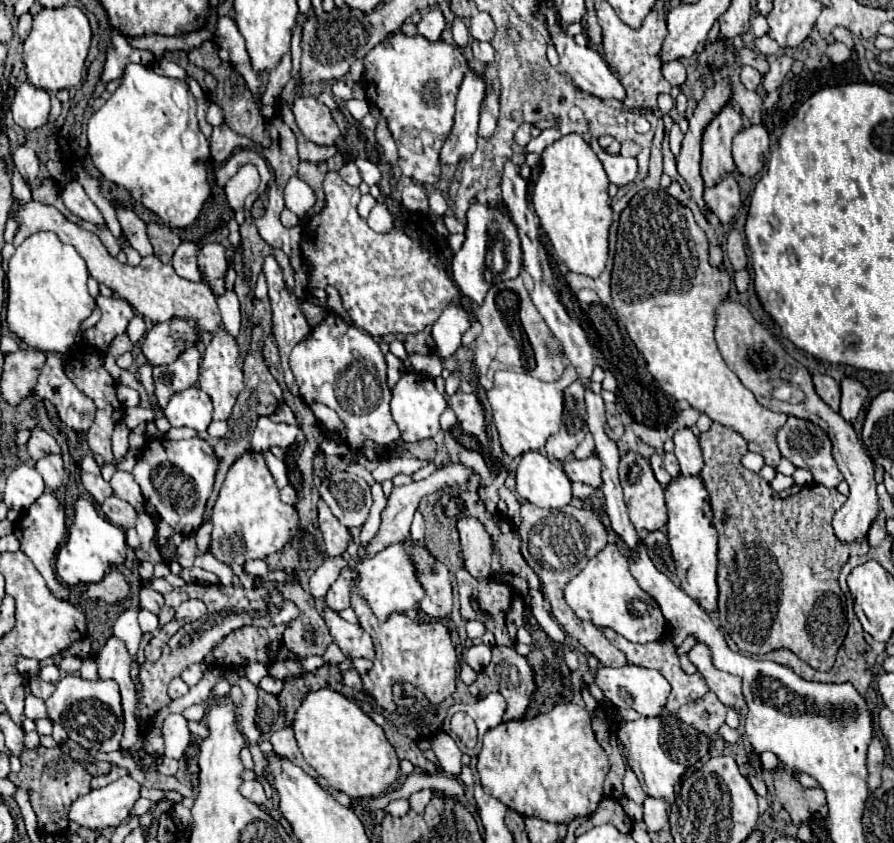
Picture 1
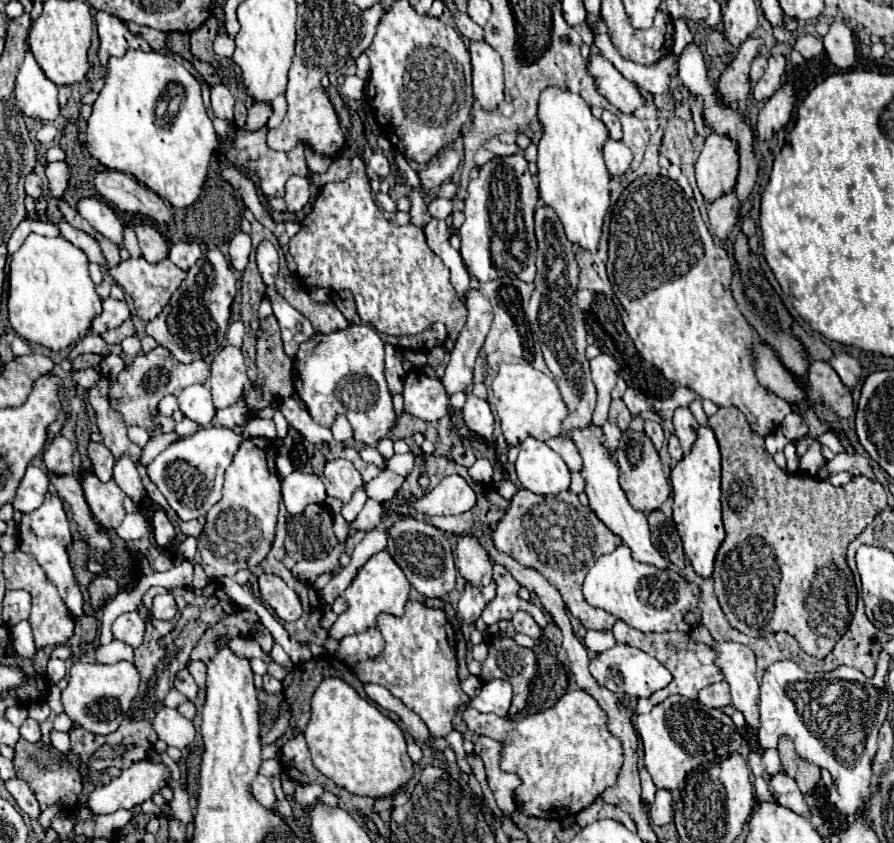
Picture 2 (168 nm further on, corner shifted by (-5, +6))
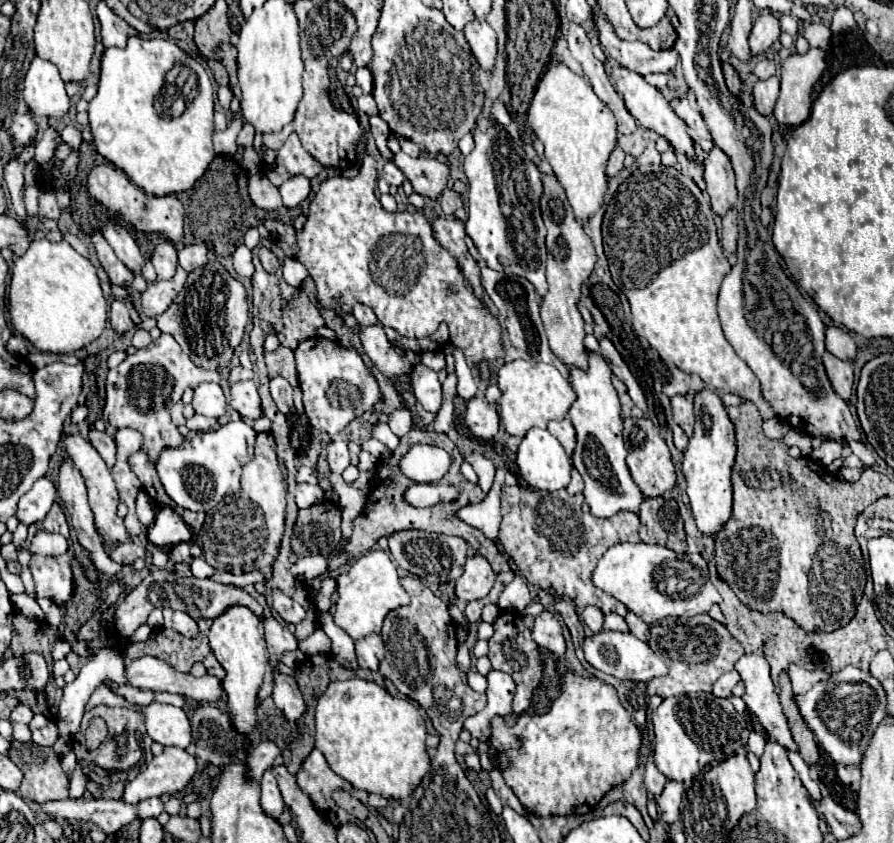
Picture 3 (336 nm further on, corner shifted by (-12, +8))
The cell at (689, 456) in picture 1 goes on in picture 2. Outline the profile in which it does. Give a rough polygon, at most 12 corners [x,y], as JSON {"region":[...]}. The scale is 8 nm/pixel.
{"region":[[688,407],[674,411],[674,433],[684,453],[690,453],[696,439],[694,415]]}

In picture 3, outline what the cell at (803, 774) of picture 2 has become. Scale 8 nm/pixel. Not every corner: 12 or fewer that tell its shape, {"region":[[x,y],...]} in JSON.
{"region":[[781,675],[783,713],[793,741],[807,765],[819,761],[813,733],[805,729],[797,705],[793,705],[791,681]]}

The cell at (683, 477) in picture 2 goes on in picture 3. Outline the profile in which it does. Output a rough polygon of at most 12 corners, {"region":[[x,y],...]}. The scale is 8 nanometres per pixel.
{"region":[[717,391],[695,395],[681,471],[699,533],[731,517],[735,433]]}

